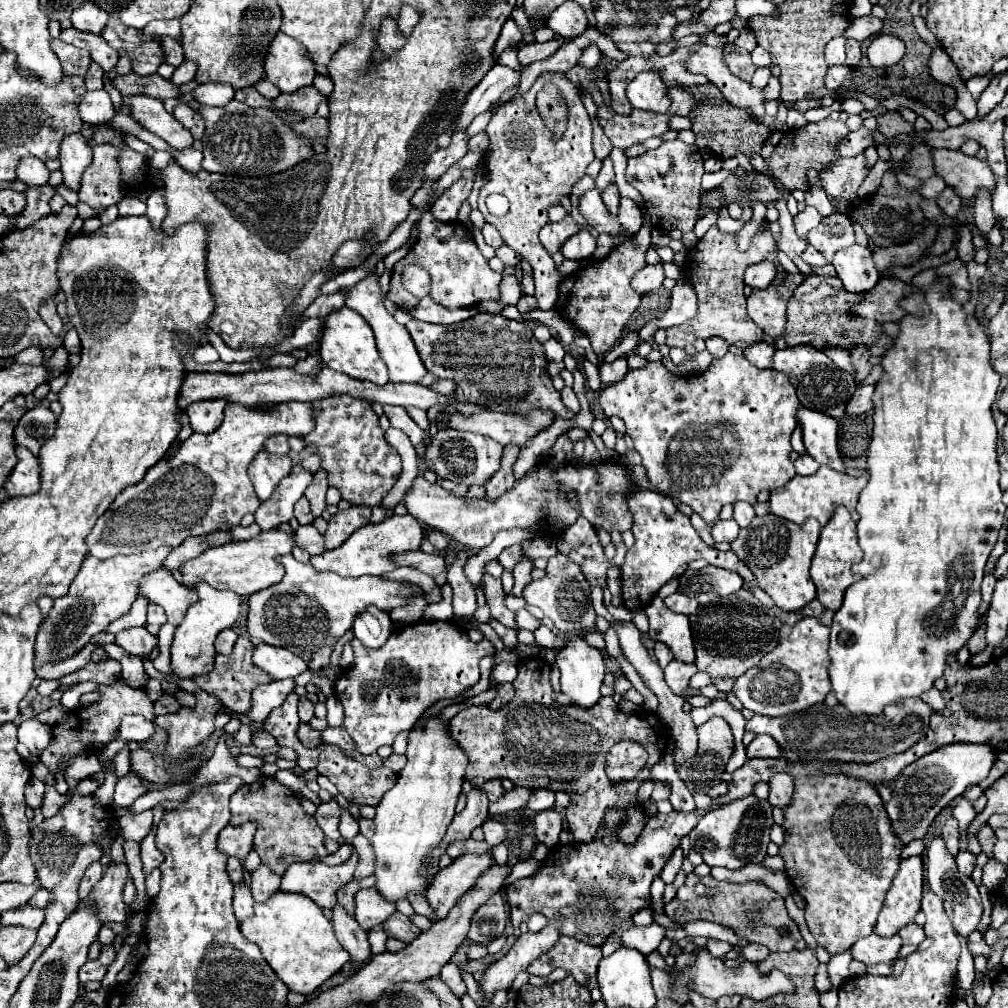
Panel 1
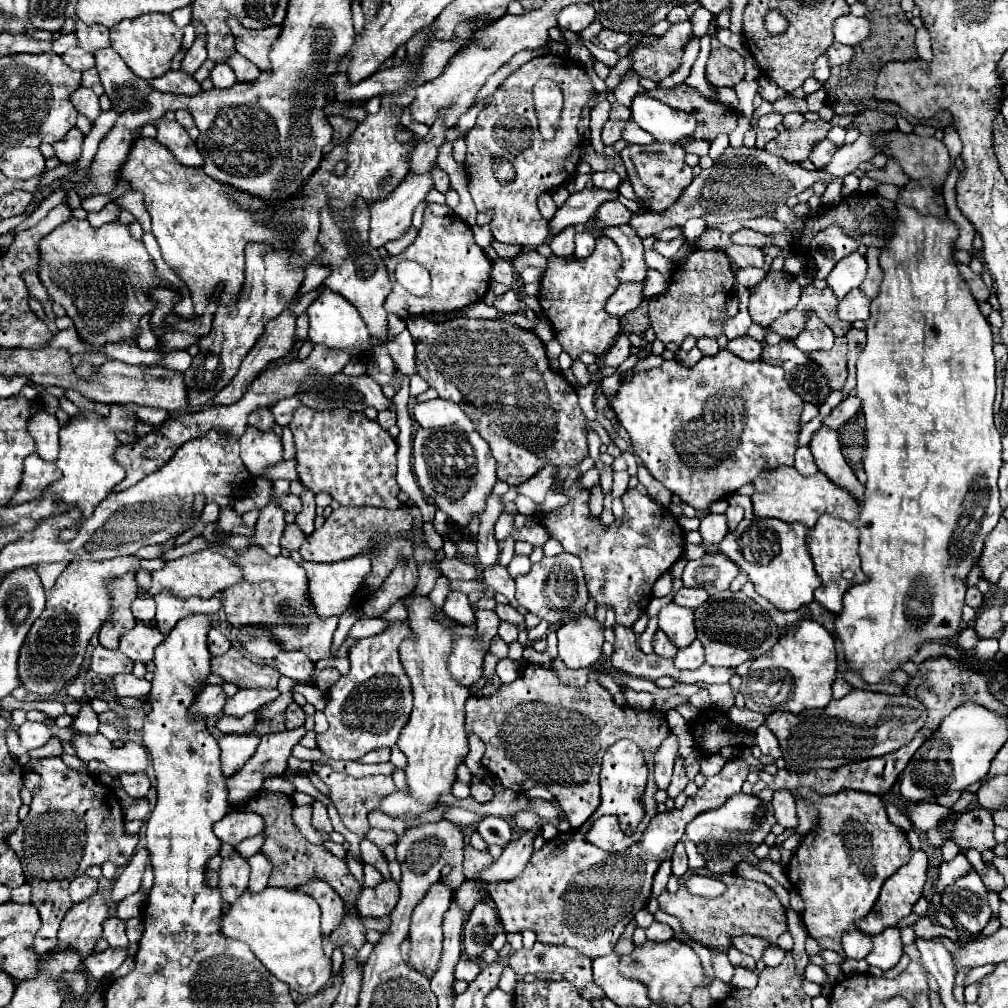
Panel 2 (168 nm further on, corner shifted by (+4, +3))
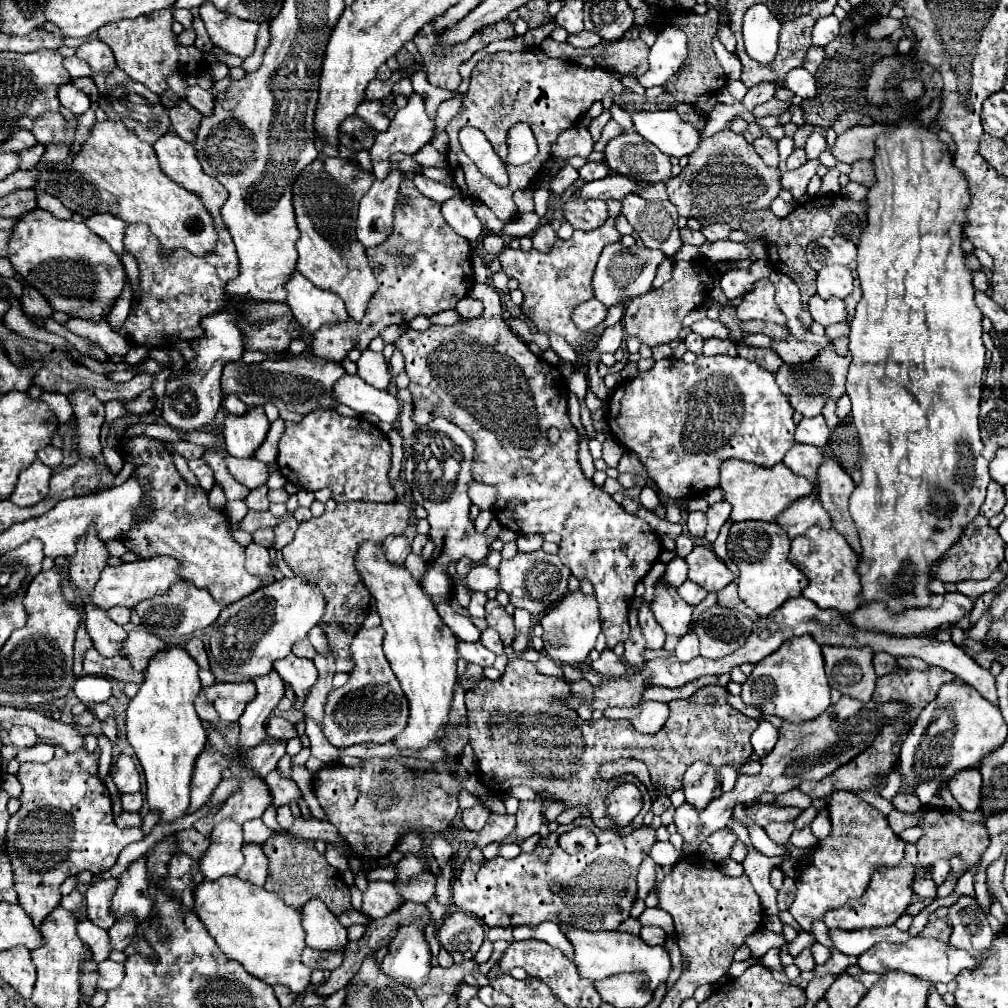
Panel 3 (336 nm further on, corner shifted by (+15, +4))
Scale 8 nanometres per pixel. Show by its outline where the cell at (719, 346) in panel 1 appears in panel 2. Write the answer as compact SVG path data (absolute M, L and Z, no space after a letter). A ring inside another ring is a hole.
M699 338L697 340L697 348L705 354L705 356L713 356L719 352L719 346L717 346L717 340L715 338Z

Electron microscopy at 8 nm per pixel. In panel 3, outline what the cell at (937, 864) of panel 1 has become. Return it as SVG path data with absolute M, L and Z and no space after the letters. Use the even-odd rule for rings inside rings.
M960 897L958 903L950 907L948 921L952 925L952 937L948 941L952 947L968 953L984 953L984 949L990 947L994 933L976 899Z

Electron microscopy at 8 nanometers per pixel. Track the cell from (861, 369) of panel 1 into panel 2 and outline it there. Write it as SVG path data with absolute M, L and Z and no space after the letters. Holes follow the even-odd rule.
M835 338L835 346L829 352L811 352L807 356L821 366L833 390L843 388L847 380L847 338Z

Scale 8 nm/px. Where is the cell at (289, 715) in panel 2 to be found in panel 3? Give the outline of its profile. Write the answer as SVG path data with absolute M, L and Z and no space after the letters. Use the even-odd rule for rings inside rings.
M272 717L266 723L266 735L278 741L288 741L292 737L296 737L296 729L282 717Z

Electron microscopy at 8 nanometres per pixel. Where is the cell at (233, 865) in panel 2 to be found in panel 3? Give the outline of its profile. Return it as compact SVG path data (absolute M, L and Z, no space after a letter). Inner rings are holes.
M220 821L212 829L210 847L200 859L200 871L206 879L216 881L222 875L236 875L244 863L242 827L232 821Z

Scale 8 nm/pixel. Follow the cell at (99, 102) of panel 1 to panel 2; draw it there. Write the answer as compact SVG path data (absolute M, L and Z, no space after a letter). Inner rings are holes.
M79 88L71 94L71 102L77 108L77 112L85 114L91 122L97 120L97 116L101 114L101 106L99 106L99 98L91 88Z

